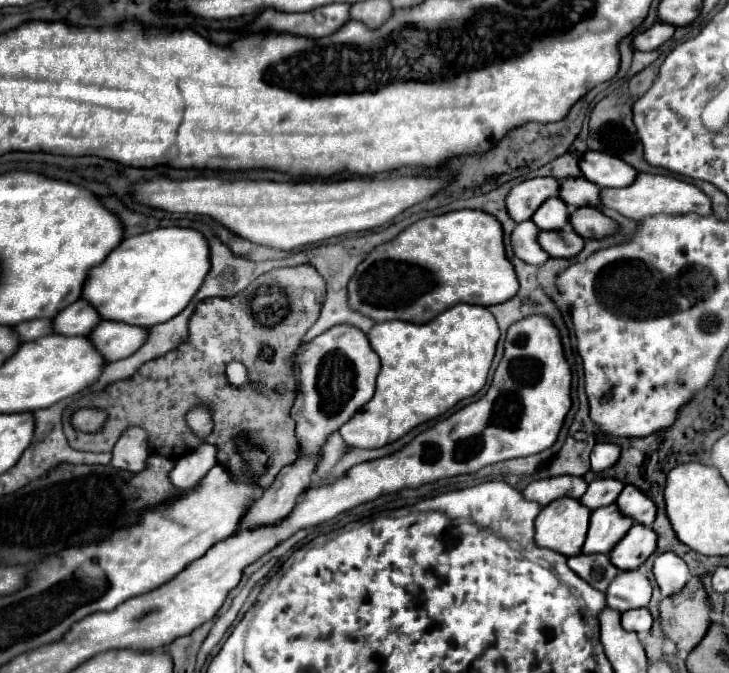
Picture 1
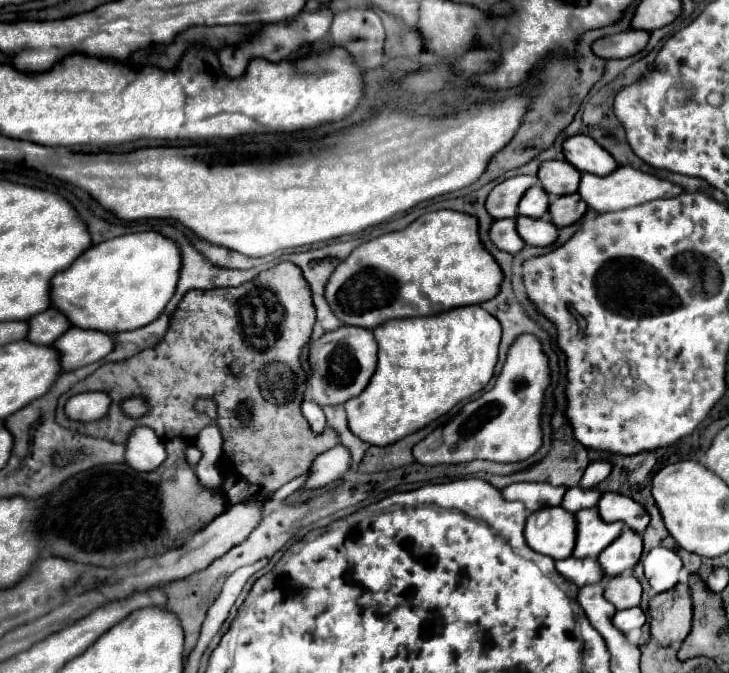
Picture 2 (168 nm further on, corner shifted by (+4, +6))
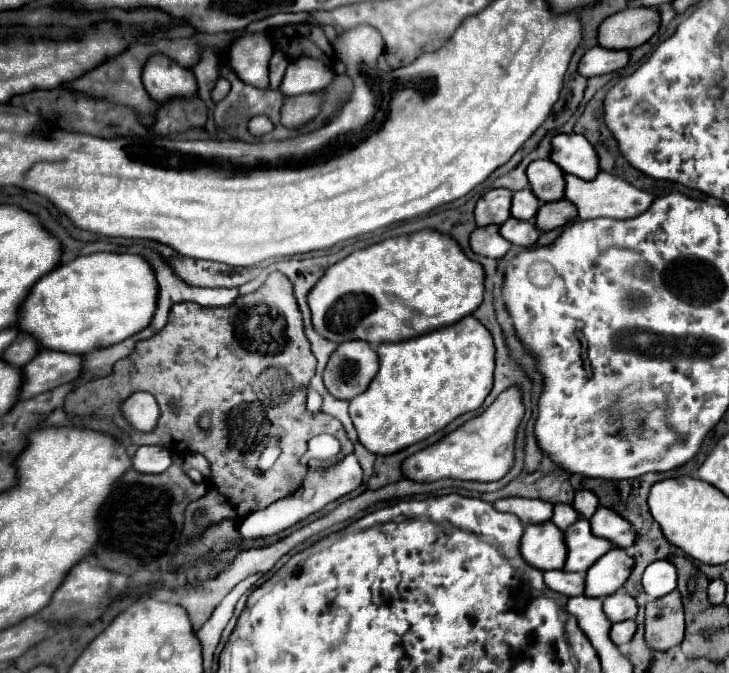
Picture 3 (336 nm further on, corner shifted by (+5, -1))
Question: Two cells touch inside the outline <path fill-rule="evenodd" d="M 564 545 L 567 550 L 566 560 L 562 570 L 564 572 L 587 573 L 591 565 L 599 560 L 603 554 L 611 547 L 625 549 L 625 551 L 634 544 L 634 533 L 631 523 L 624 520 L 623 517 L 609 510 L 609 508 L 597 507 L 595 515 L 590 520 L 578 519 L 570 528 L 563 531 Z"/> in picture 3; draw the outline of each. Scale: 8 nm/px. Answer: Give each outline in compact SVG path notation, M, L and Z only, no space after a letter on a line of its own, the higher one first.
M597 507L595 515L590 519L590 528L595 536L607 540L612 547L627 551L634 544L631 523L609 508Z
M578 519L563 531L567 550L564 572L587 573L591 565L611 550L612 544L591 532L590 520Z

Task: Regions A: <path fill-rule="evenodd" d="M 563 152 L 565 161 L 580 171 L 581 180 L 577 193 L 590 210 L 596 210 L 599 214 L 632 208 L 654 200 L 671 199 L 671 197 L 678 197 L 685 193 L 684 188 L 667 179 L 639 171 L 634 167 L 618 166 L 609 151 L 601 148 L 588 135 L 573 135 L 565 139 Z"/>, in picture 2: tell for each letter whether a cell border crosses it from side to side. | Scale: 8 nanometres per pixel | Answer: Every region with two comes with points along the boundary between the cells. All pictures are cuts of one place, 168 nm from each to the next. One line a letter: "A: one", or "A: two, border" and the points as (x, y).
A: two, border (619, 166), (605, 175), (591, 174), (589, 172), (581, 174)

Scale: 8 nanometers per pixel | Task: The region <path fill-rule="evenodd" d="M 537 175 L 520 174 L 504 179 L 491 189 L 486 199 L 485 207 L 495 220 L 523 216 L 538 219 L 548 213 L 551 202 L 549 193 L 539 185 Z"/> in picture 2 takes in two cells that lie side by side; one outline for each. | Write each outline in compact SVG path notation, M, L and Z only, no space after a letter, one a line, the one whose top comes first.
M526 174L504 179L488 194L485 203L486 210L495 220L517 217L520 200L538 182L537 175Z
M539 183L534 185L520 200L517 214L519 216L533 217L535 219L544 217L544 215L548 213L551 205L548 195L549 193L546 193Z

